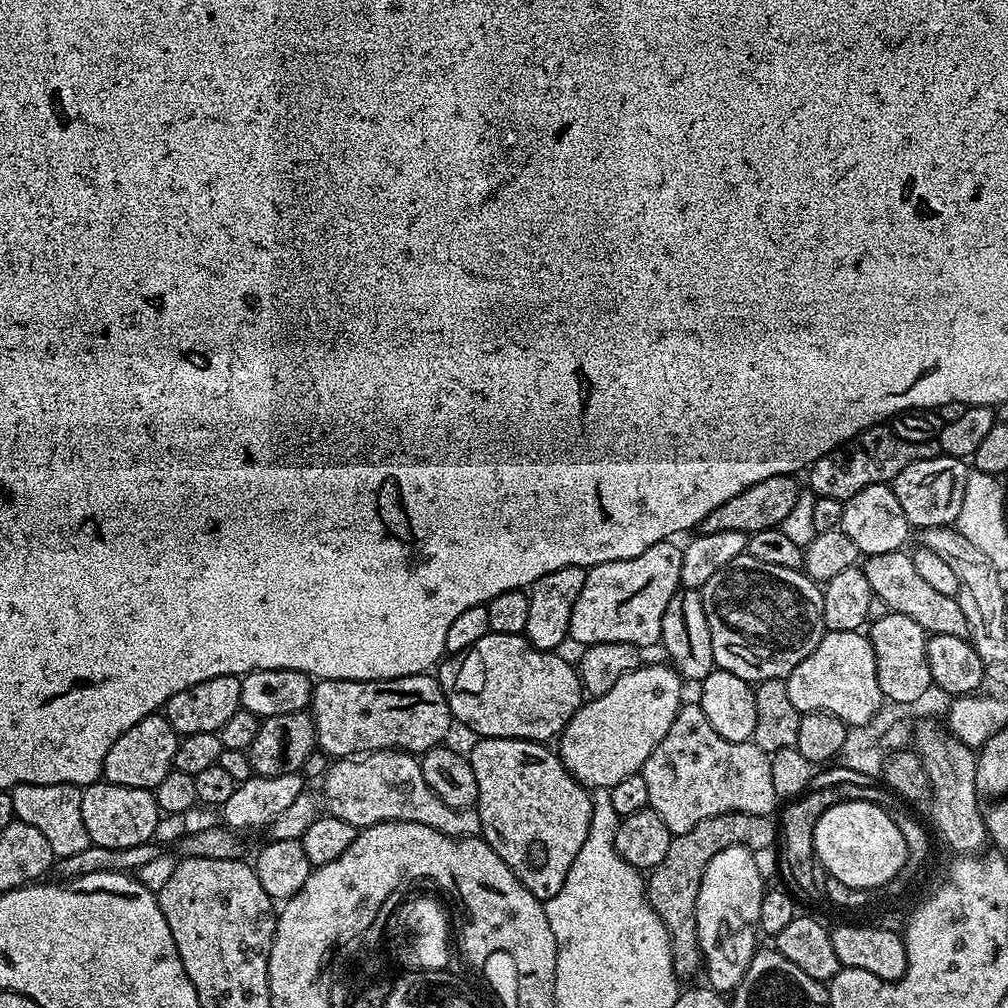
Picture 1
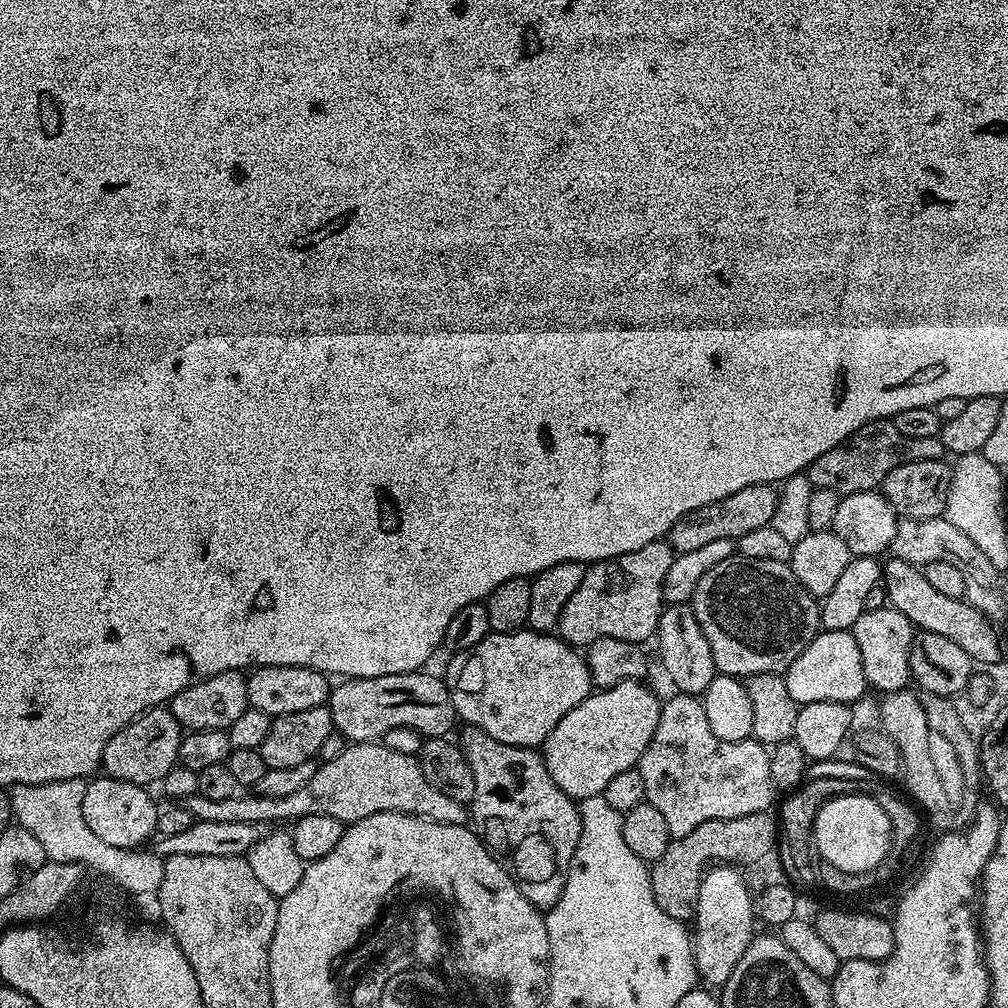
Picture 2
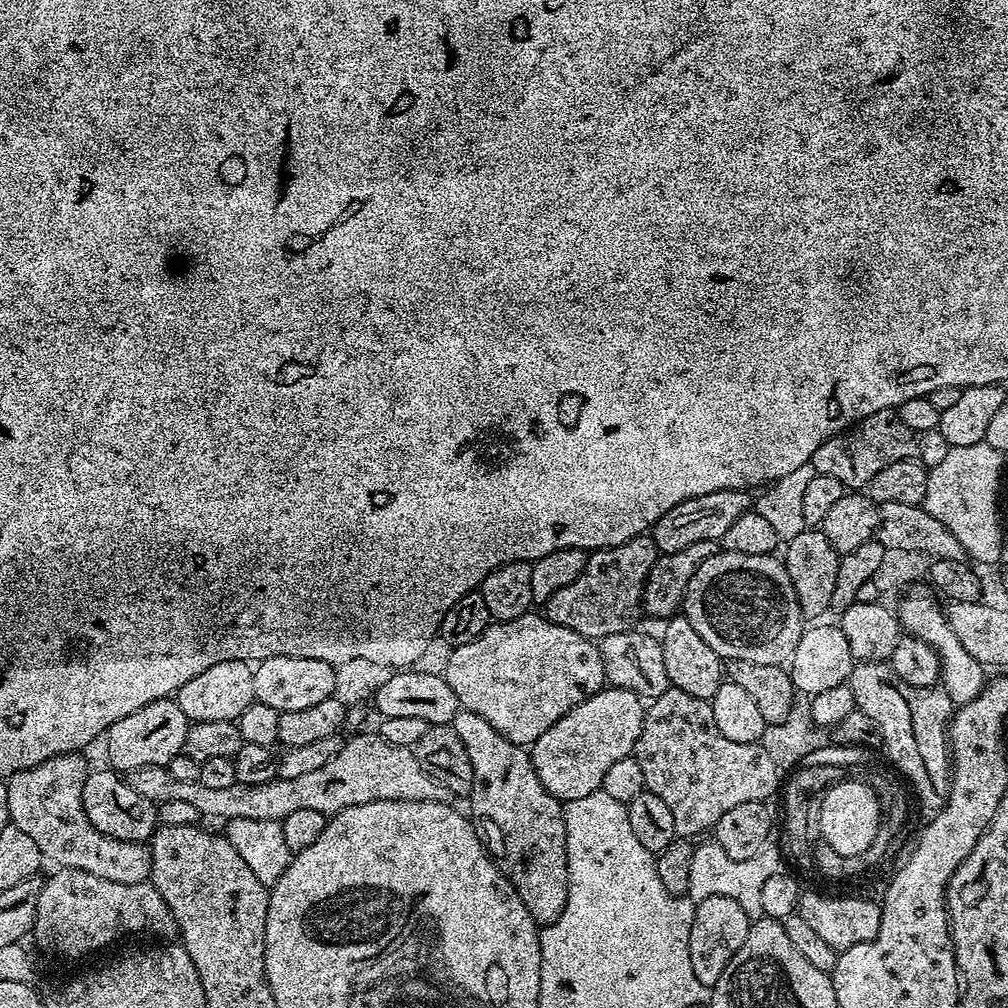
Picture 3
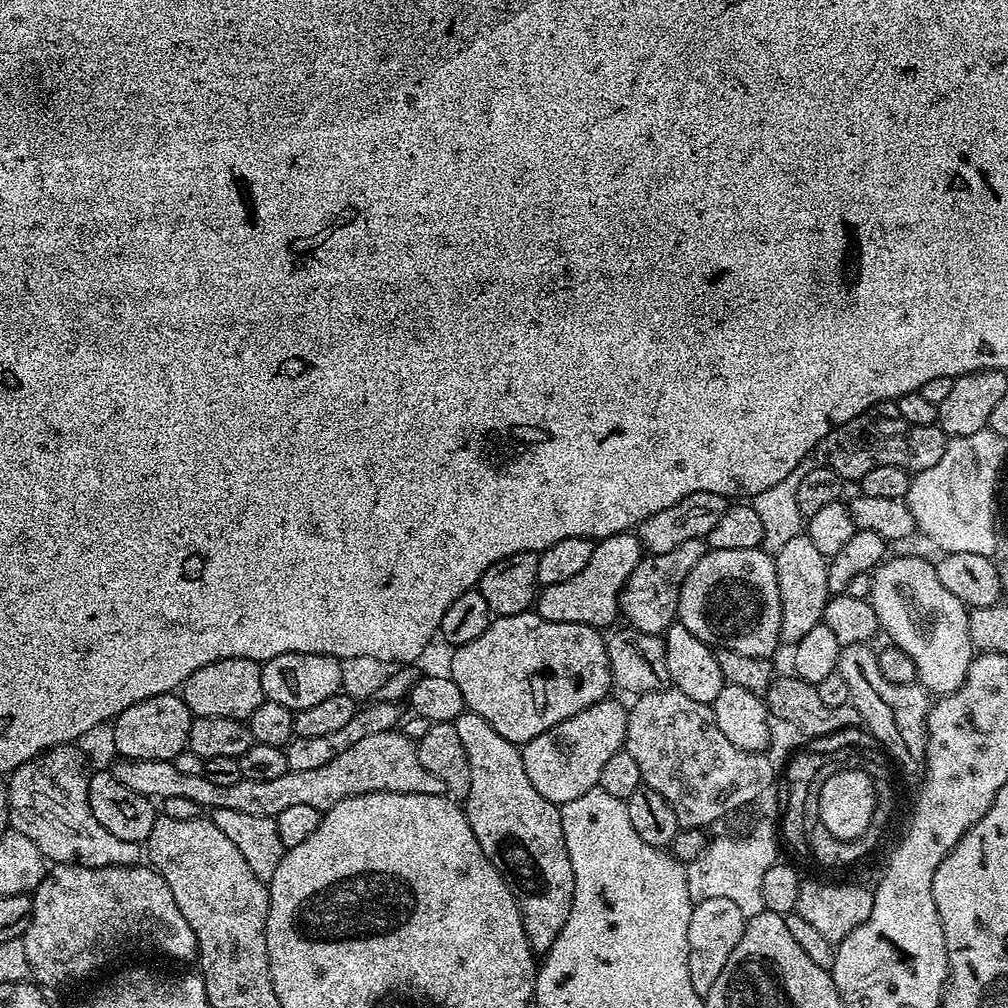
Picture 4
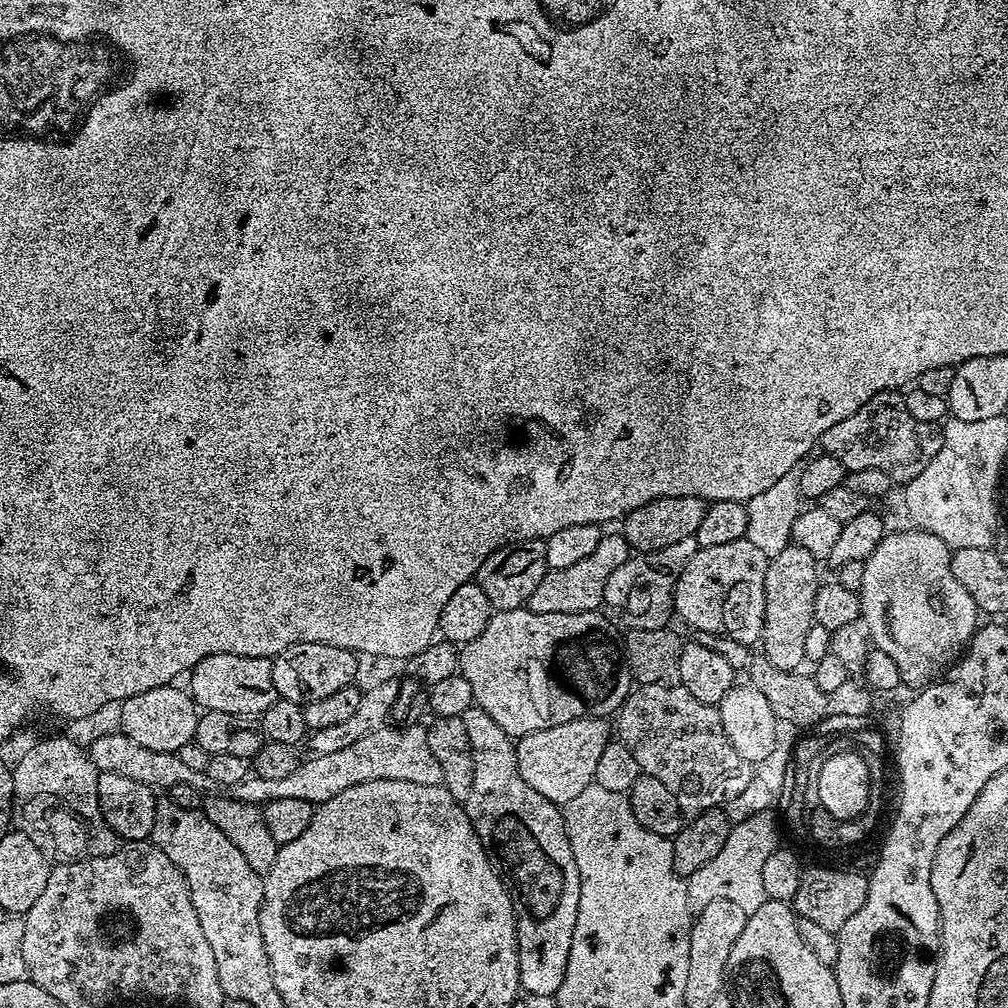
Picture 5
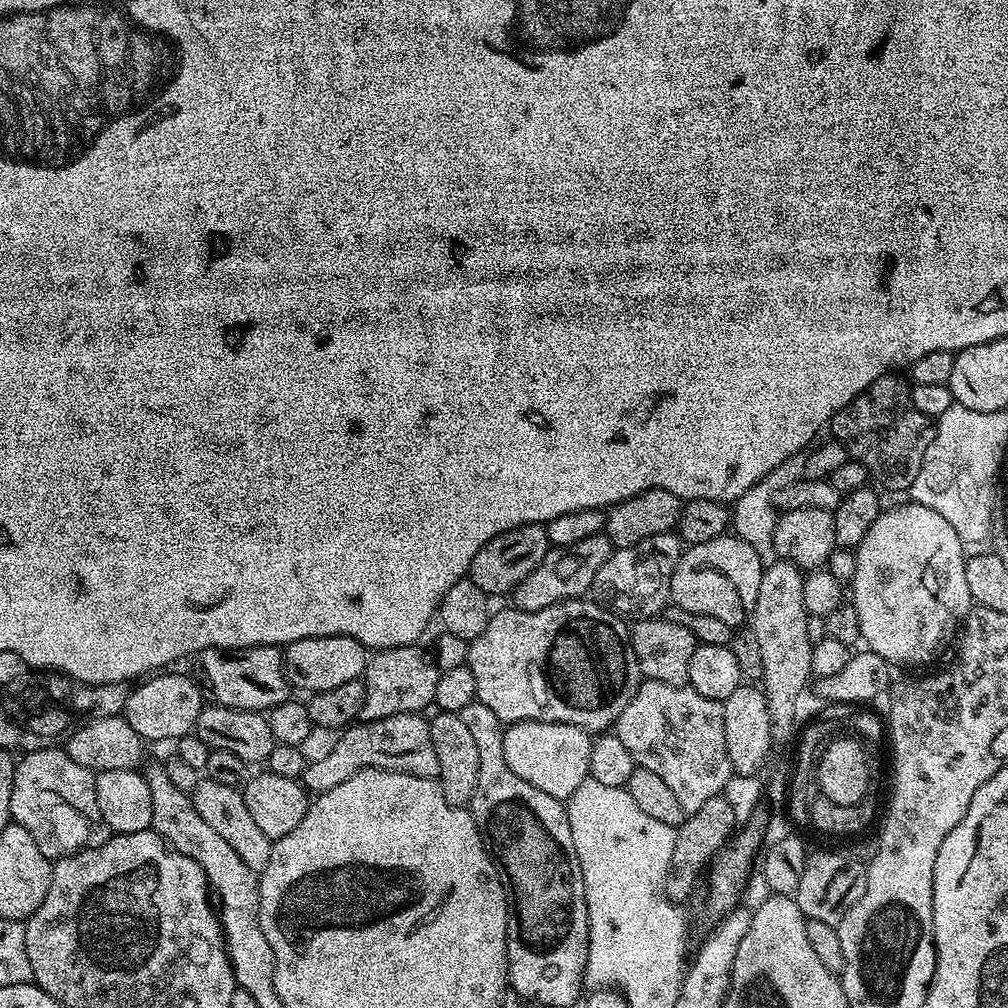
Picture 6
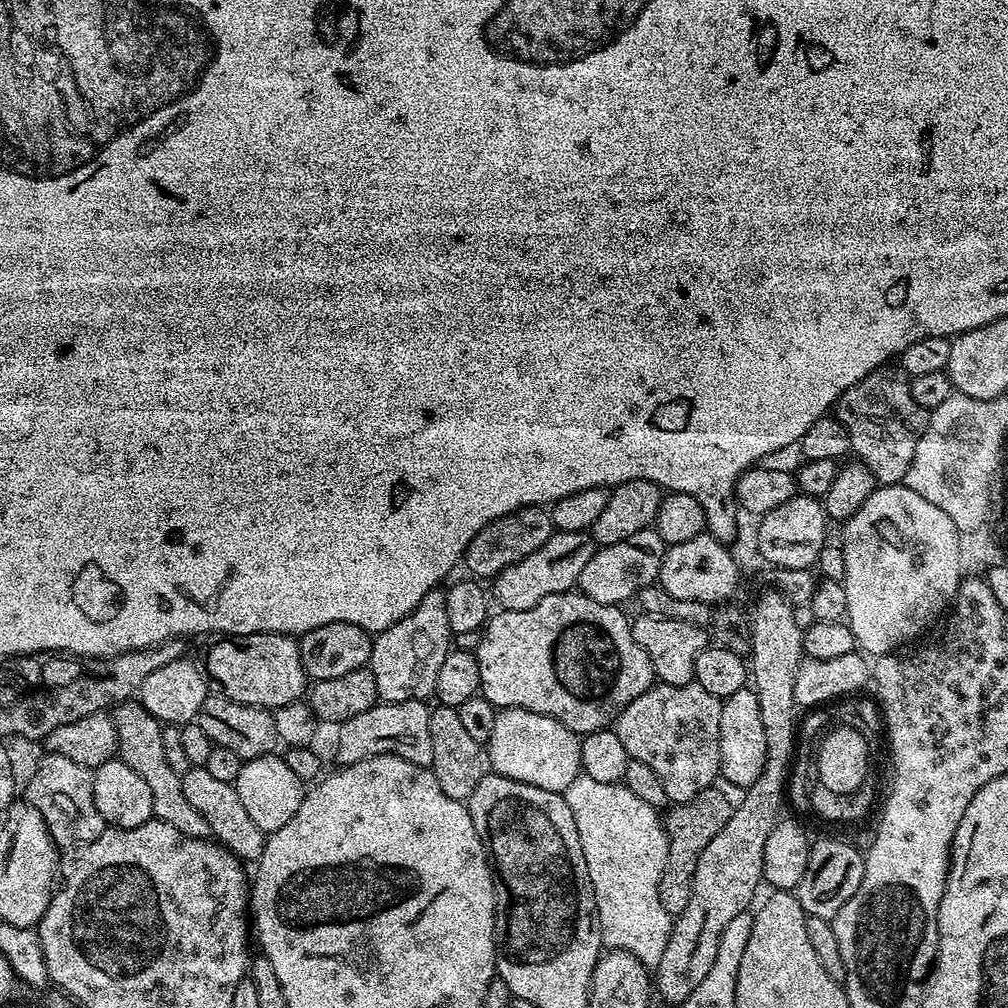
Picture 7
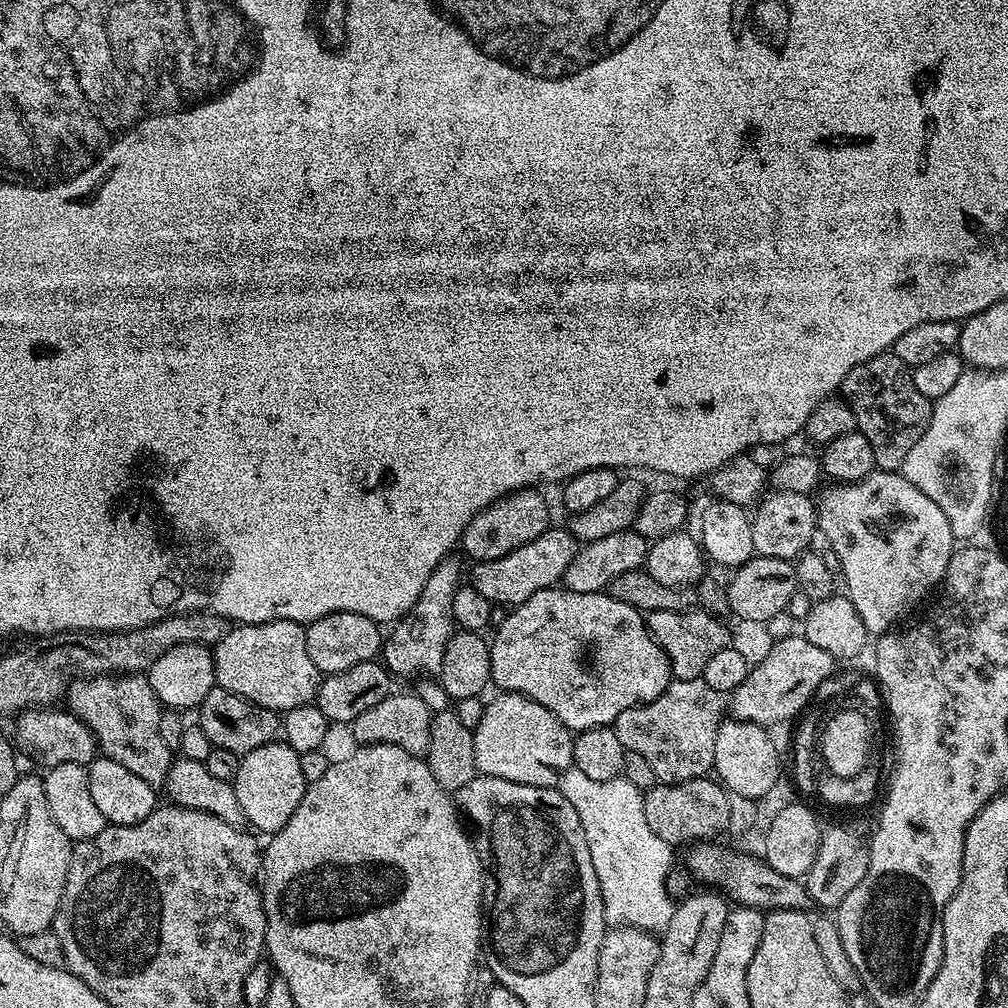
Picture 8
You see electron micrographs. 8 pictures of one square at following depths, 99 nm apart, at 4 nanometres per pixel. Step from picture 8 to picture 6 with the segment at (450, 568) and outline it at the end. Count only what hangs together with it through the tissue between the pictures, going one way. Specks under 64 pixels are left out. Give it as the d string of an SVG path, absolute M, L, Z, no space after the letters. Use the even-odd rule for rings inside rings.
M416 644L377 651L369 659L368 669L363 674L366 702L360 711L361 717L364 720L381 720L399 712L423 713L424 707L433 703L430 690L438 686L440 673L441 669L435 668L431 658L424 656Z

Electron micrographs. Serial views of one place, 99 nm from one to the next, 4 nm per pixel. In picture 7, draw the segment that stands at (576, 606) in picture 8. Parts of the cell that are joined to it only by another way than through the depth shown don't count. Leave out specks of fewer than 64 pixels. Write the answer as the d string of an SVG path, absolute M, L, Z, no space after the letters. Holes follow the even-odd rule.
M573 590L562 594L550 594L550 598L542 598L542 602L538 602L538 606L530 606L530 610L497 611L497 616L495 613L479 633L480 645L475 645L474 648L478 658L478 674L480 675L479 695L485 696L498 710L501 708L521 708L538 714L546 714L550 718L562 722L569 730L577 734L599 732L601 728L609 727L625 706L634 702L634 698L638 698L638 694L645 692L654 683L650 658L646 658L646 650L642 650L642 646L638 646L638 642L634 642L632 625L629 617L624 617L624 610L623 607L615 604L594 602L594 598L585 596L579 590Z

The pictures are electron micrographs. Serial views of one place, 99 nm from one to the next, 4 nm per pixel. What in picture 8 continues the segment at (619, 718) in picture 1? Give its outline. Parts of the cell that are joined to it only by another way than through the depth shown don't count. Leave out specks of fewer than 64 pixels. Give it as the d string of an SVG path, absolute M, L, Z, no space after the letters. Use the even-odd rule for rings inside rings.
M501 691L500 696L484 705L482 718L475 724L474 762L482 776L493 776L510 782L539 788L555 788L560 776L572 762L573 733L546 706L534 702L521 692Z

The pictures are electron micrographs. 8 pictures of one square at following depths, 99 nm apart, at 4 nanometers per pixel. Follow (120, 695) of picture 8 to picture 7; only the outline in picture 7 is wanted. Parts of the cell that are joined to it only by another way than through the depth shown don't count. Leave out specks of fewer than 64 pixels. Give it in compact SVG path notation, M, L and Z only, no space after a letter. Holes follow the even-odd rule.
M125 702L115 705L110 715L116 727L116 747L119 759L134 770L150 786L150 798L154 798L152 807L153 817L162 822L170 822L174 830L182 830L187 836L209 835L208 823L190 802L186 802L186 793L182 791L181 773L174 771L169 760L166 759L166 750L162 750L162 734L164 728L160 721L153 718L139 702Z

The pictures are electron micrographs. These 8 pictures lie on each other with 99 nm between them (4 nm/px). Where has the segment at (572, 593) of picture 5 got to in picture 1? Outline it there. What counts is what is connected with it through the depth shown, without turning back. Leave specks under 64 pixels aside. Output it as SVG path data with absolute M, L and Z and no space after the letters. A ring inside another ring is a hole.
M663 540L650 550L642 550L638 558L622 558L595 564L587 569L586 582L582 582L582 594L578 594L578 602L574 602L574 614L570 614L568 635L571 643L587 646L602 642L626 642L635 648L647 650L651 644L661 643L662 614L666 614L666 606L670 606L670 598L680 591L682 585L682 558L684 549L672 540Z

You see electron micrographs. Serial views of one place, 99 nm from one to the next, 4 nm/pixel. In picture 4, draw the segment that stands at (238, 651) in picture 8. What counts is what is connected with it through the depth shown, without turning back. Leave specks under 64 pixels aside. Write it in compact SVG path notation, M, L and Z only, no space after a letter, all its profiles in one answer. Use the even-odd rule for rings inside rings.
M226 658L210 662L194 670L194 674L190 674L190 678L184 680L182 695L186 706L192 711L193 717L221 716L247 721L266 698L262 690L260 669L261 665L257 661L246 658Z

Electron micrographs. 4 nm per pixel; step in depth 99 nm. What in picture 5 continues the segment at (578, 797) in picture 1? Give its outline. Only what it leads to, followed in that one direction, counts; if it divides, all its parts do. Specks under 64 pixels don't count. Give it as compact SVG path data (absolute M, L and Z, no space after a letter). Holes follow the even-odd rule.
M473 707L460 717L462 726L466 726L466 734L472 736L470 750L474 758L474 790L470 798L463 801L464 811L472 817L474 830L482 846L488 850L488 856L496 865L512 899L518 934L520 986L525 993L533 992L536 996L552 998L558 986L562 986L562 978L566 974L580 897L580 875L574 862L574 850L570 850L564 829L564 818L557 805L542 798L538 790L526 786L522 774L518 774L513 737L505 736L502 726L498 726L486 710Z

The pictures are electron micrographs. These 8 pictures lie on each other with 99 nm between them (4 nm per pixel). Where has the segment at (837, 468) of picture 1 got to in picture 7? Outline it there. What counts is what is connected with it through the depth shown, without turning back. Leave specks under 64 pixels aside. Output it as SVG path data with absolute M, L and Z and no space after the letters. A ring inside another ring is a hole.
M896 366L875 368L870 374L866 374L866 378L854 382L854 386L850 386L840 395L834 405L834 415L842 422L842 426L846 426L846 434L850 434L850 446L855 459L872 471L877 485L904 481L914 458L914 450L928 425L930 412L914 402L914 394L910 394L910 377L903 370Z

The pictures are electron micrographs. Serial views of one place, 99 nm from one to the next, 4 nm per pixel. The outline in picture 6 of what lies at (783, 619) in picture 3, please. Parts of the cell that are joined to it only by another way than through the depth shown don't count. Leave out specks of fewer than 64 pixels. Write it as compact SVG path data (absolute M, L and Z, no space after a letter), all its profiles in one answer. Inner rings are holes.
M725 534L710 542L685 547L681 551L678 566L674 566L674 574L670 578L668 594L675 607L690 614L706 614L710 618L718 618L718 622L726 622L726 626L736 630L749 623L754 602L758 602L758 585L762 582L765 567L765 561L758 558L750 542L742 542L735 534Z

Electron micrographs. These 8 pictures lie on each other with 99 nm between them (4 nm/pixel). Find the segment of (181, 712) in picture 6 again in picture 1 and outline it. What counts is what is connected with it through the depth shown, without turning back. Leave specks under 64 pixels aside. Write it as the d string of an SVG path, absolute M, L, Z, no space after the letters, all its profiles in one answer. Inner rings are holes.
M153 714L142 718L142 722L130 726L130 730L126 730L126 734L122 734L122 738L110 746L110 754L106 754L104 763L103 779L118 786L155 790L158 782L174 771L172 763L177 743L178 734L170 726L167 716Z

